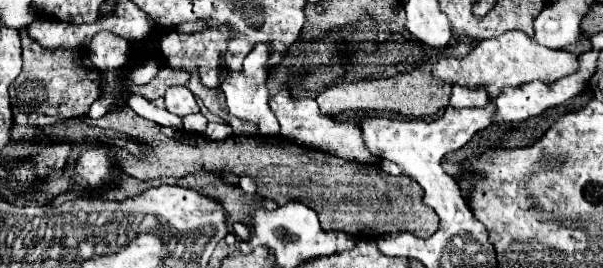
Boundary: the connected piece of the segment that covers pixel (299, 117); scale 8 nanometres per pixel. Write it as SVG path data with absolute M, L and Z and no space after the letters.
M283 87L277 95L269 99L269 107L275 113L279 125L281 125L281 135L305 145L305 147L321 147L323 151L337 151L337 157L347 159L347 161L357 161L357 163L373 163L377 157L373 157L361 137L361 129L355 123L337 123L331 117L325 117L319 111L319 105L311 97L293 97L289 87Z

